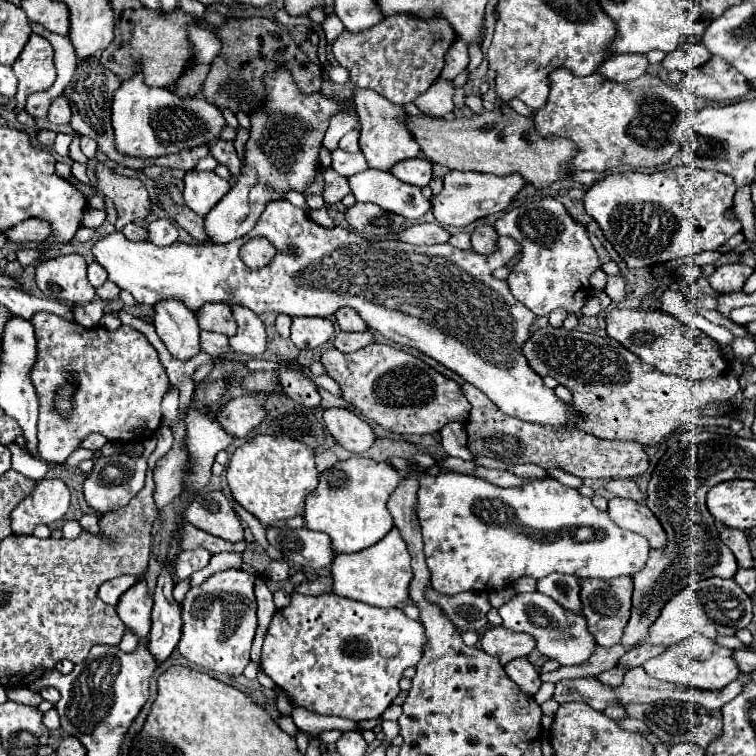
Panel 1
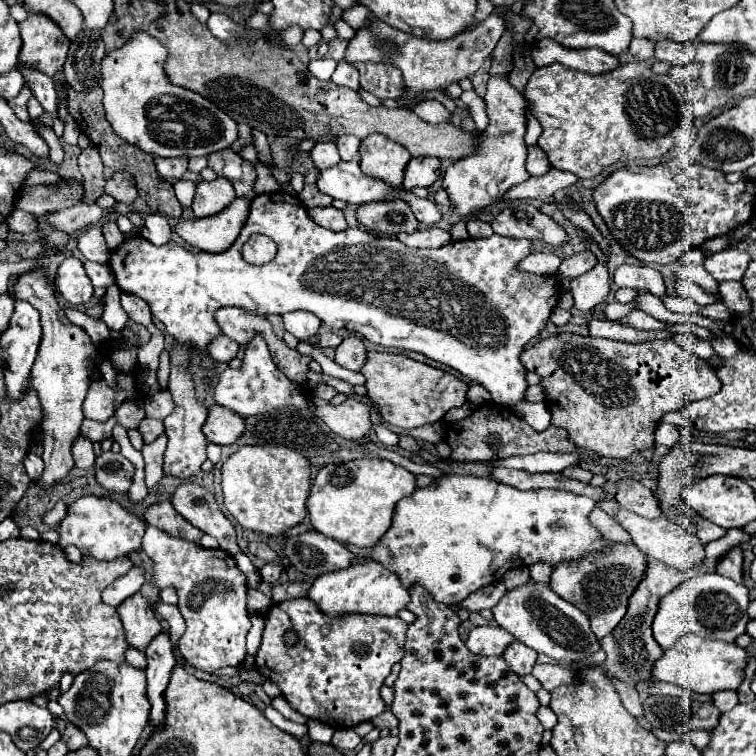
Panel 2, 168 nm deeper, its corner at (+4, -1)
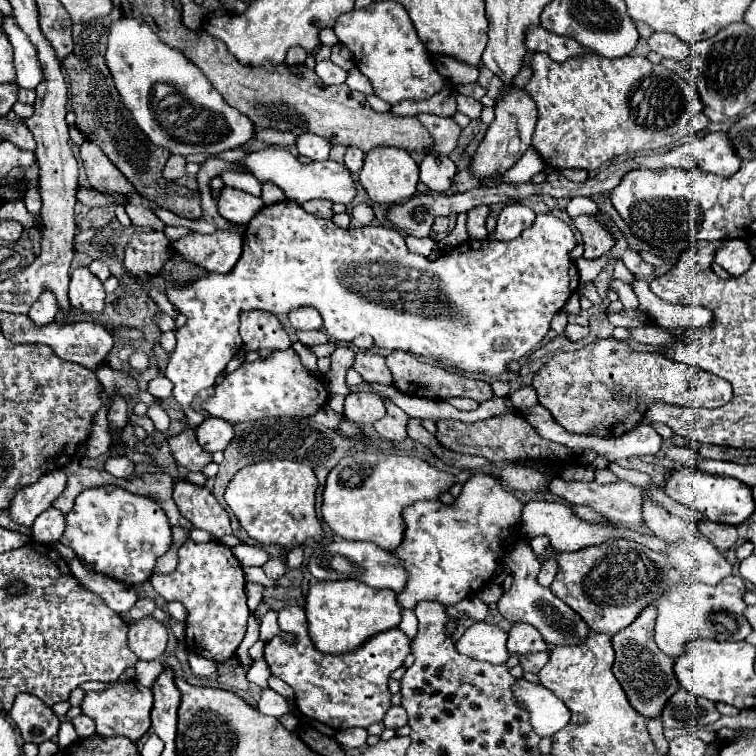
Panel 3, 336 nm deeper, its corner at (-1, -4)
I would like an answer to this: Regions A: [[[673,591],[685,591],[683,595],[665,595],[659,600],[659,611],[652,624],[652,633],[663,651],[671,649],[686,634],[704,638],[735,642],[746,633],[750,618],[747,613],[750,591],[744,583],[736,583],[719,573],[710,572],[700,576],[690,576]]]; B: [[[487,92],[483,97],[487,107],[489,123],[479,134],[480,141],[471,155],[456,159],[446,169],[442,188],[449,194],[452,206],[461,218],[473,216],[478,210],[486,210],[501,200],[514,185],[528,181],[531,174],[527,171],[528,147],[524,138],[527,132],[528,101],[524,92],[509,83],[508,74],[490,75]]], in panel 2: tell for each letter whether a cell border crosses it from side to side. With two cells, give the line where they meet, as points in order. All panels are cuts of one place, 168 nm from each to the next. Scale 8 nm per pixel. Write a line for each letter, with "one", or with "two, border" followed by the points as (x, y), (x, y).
A: one
B: one

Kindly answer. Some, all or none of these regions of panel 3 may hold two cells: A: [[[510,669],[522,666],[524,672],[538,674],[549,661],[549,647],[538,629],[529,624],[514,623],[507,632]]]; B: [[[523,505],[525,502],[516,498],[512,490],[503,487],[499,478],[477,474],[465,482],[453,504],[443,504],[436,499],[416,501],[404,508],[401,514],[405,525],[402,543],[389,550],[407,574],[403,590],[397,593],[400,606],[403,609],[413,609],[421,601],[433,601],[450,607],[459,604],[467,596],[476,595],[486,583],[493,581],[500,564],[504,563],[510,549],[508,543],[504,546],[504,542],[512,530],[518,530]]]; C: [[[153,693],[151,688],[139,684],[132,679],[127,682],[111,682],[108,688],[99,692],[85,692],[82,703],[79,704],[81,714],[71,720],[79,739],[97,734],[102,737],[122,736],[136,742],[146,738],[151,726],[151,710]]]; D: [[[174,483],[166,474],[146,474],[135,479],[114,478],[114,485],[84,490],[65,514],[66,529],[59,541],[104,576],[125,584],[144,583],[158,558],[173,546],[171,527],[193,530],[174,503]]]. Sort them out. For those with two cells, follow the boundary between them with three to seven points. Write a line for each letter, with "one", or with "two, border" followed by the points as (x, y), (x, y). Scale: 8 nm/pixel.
A: two, border (548, 653), (546, 651), (529, 653), (520, 661), (520, 665)
B: one
C: two, border (81, 714), (87, 715), (93, 722), (95, 733)
D: two, border (114, 485), (120, 485), (128, 491), (149, 497), (162, 509), (167, 522), (171, 526)

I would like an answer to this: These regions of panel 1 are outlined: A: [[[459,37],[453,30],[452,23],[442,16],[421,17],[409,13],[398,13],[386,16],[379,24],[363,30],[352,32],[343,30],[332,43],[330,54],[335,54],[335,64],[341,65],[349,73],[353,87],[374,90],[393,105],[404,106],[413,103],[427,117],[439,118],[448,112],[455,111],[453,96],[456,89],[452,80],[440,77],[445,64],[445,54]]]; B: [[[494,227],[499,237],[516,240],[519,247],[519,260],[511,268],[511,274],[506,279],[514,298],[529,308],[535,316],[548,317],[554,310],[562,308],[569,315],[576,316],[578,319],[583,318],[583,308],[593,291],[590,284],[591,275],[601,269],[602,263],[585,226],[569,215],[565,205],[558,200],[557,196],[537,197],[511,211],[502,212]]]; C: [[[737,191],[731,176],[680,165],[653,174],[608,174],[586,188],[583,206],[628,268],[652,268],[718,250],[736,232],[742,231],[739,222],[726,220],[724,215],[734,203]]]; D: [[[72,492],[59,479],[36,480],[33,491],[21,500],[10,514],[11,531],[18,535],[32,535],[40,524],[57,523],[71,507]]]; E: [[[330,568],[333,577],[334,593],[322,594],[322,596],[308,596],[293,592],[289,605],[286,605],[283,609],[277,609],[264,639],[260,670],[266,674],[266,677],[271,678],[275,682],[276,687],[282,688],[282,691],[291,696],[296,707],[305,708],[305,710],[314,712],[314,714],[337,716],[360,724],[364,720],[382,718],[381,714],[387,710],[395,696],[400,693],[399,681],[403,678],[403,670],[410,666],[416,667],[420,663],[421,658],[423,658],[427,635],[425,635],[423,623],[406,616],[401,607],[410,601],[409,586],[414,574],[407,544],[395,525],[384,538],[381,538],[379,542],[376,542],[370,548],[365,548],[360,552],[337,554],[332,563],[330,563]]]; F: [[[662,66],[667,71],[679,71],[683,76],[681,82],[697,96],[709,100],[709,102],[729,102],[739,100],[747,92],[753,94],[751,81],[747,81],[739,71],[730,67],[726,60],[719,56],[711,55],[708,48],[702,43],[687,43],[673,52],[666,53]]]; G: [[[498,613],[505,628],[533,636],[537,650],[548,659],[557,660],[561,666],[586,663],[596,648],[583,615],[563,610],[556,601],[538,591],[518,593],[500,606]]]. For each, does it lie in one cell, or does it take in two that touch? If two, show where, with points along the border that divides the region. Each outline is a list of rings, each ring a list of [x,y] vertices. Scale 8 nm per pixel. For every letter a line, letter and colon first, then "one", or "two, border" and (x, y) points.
A: two, border (439, 77), (425, 90), (411, 102)
B: one
C: one
D: one
E: two, border (334, 593), (369, 603), (373, 606), (400, 607)
F: two, border (712, 55), (700, 66), (684, 73)
G: one

